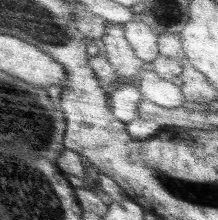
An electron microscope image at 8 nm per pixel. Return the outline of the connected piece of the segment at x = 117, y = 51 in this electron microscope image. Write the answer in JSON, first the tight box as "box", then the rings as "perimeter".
{"box":[98,23,145,83],"perimeter":[[[122,23],[108,25],[98,43],[106,51],[106,58],[116,74],[134,83],[139,82],[135,80],[135,74],[138,74],[145,62],[135,55],[134,49],[126,40]]]}

